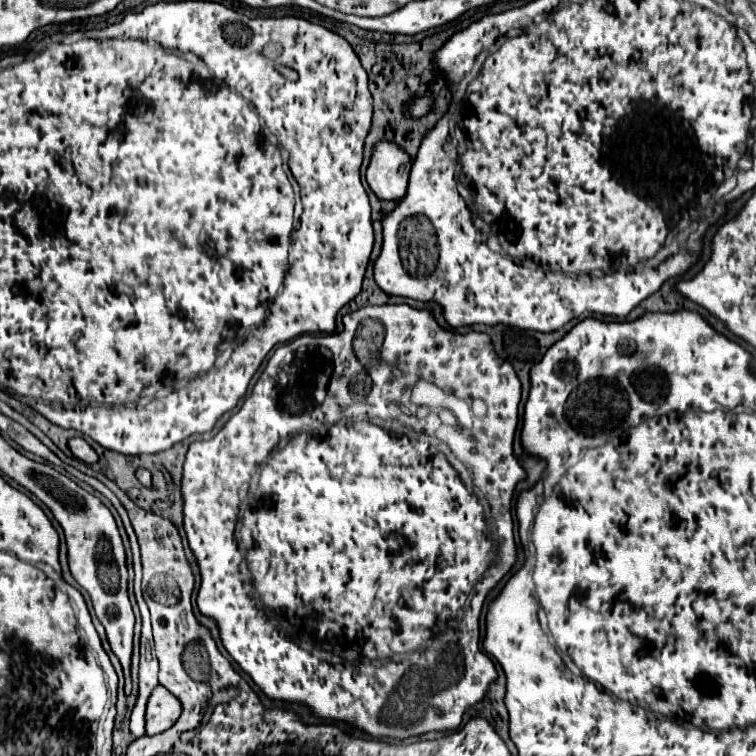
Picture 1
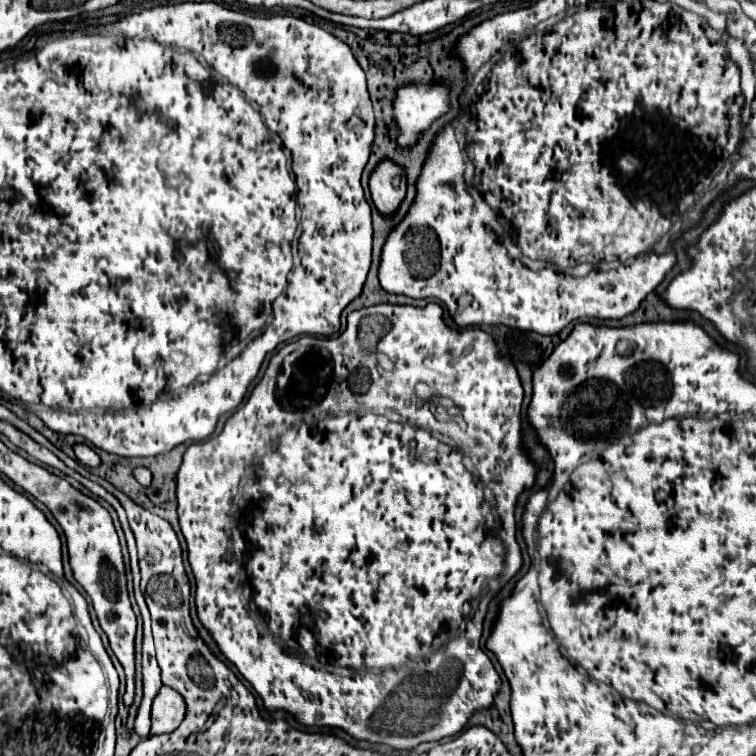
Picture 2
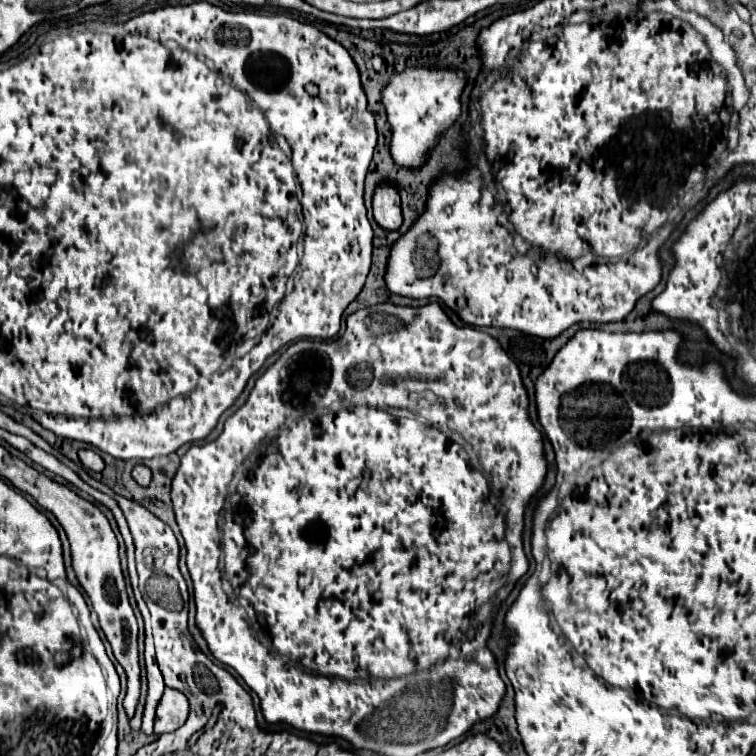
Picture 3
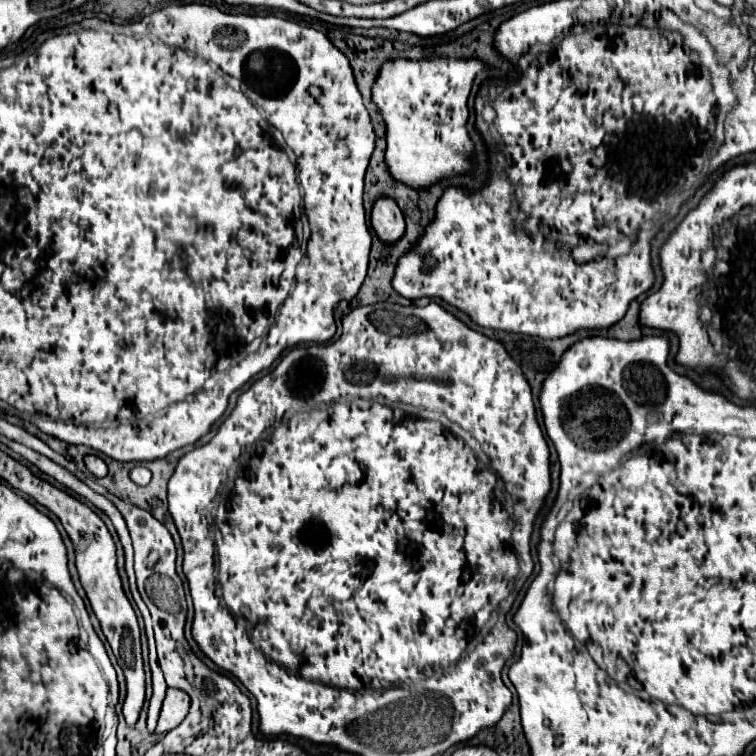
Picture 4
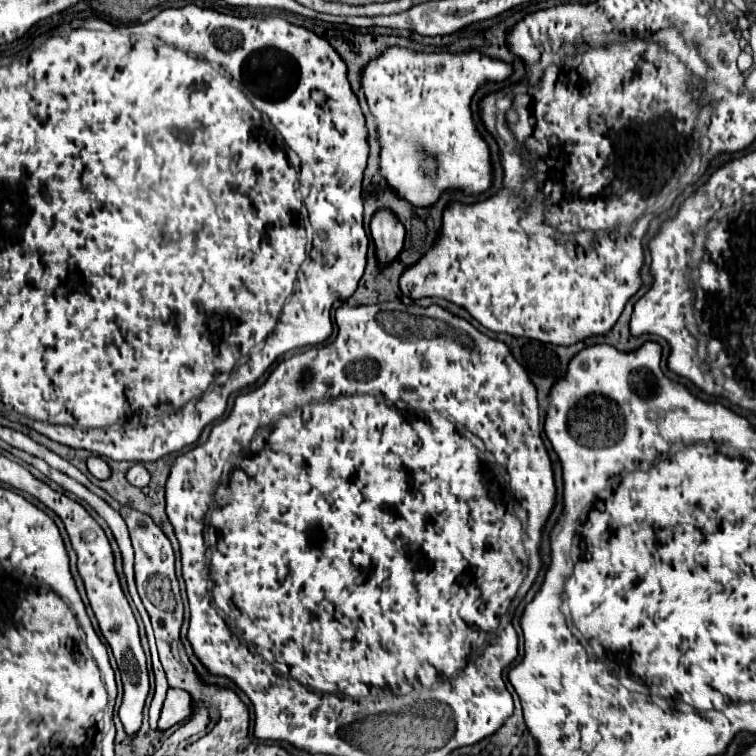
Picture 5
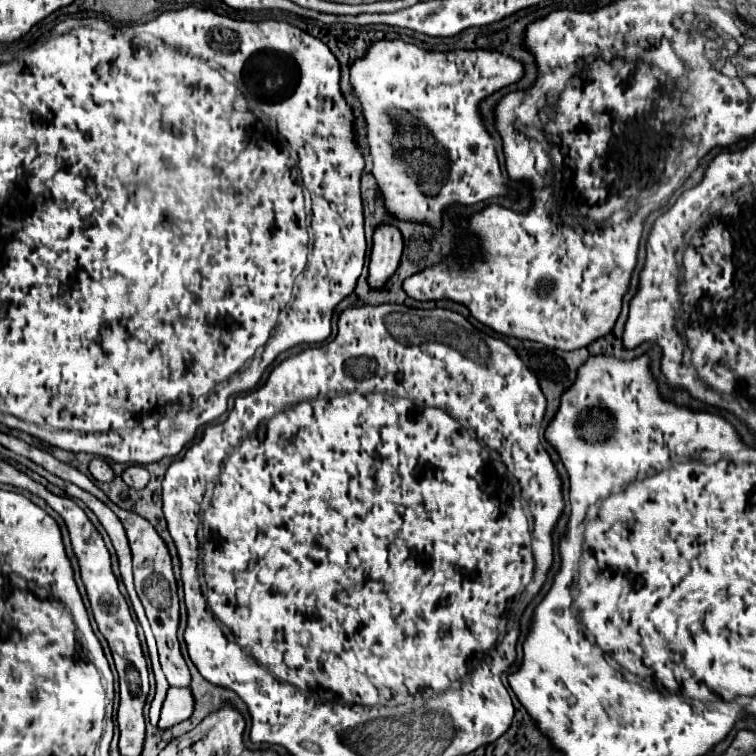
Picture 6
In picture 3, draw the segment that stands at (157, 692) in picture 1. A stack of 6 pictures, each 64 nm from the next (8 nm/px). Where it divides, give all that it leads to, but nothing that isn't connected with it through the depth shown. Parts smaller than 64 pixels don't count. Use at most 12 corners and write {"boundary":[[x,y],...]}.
{"boundary":[[164,690],[156,706],[154,734],[180,728],[188,718],[188,698]]}

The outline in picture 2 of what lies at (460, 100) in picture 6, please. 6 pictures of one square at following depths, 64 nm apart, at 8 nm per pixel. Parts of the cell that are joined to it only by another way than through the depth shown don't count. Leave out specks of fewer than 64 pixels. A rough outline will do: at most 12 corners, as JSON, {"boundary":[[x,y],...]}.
{"boundary":[[406,84],[394,100],[400,146],[448,110],[442,84]]}

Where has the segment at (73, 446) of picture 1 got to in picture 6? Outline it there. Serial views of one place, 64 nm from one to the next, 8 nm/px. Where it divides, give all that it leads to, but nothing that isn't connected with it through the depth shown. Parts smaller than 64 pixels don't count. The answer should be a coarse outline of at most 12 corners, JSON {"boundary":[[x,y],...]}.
{"boundary":[[104,458],[90,460],[88,468],[98,482],[112,482],[114,472]]}

